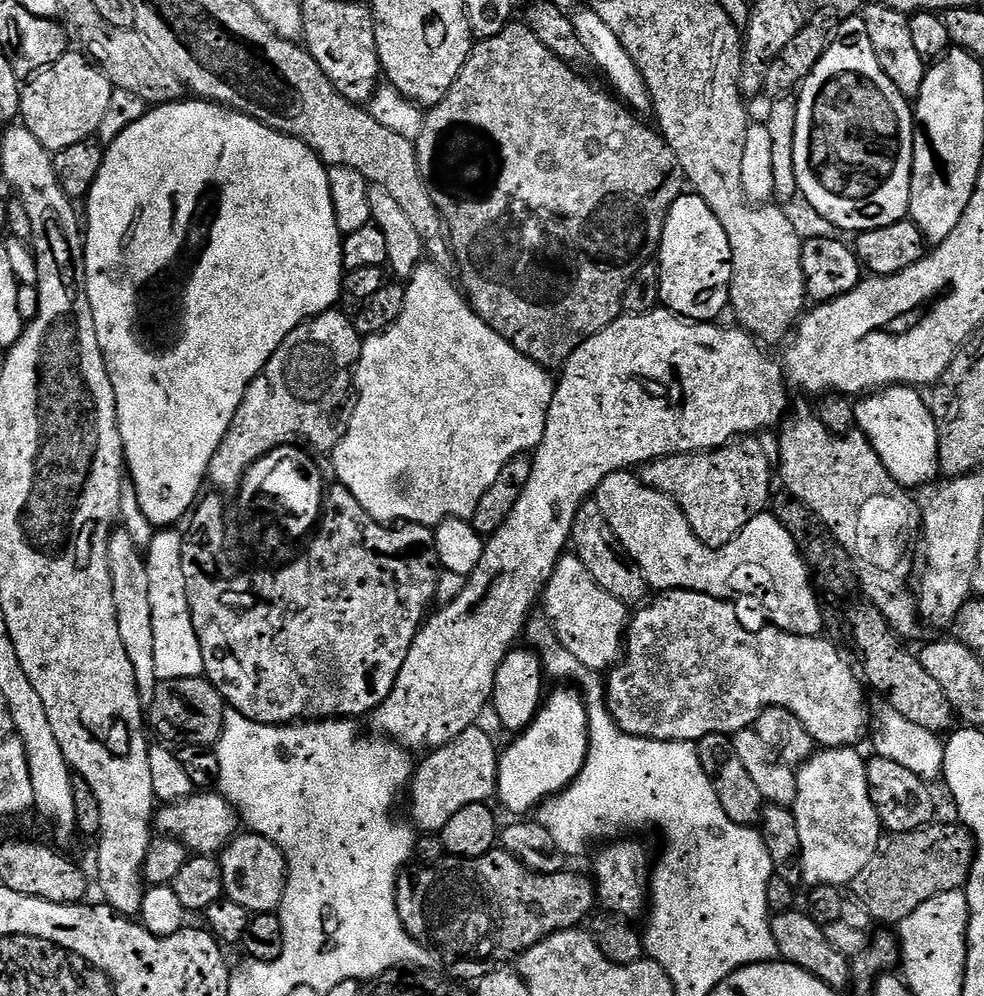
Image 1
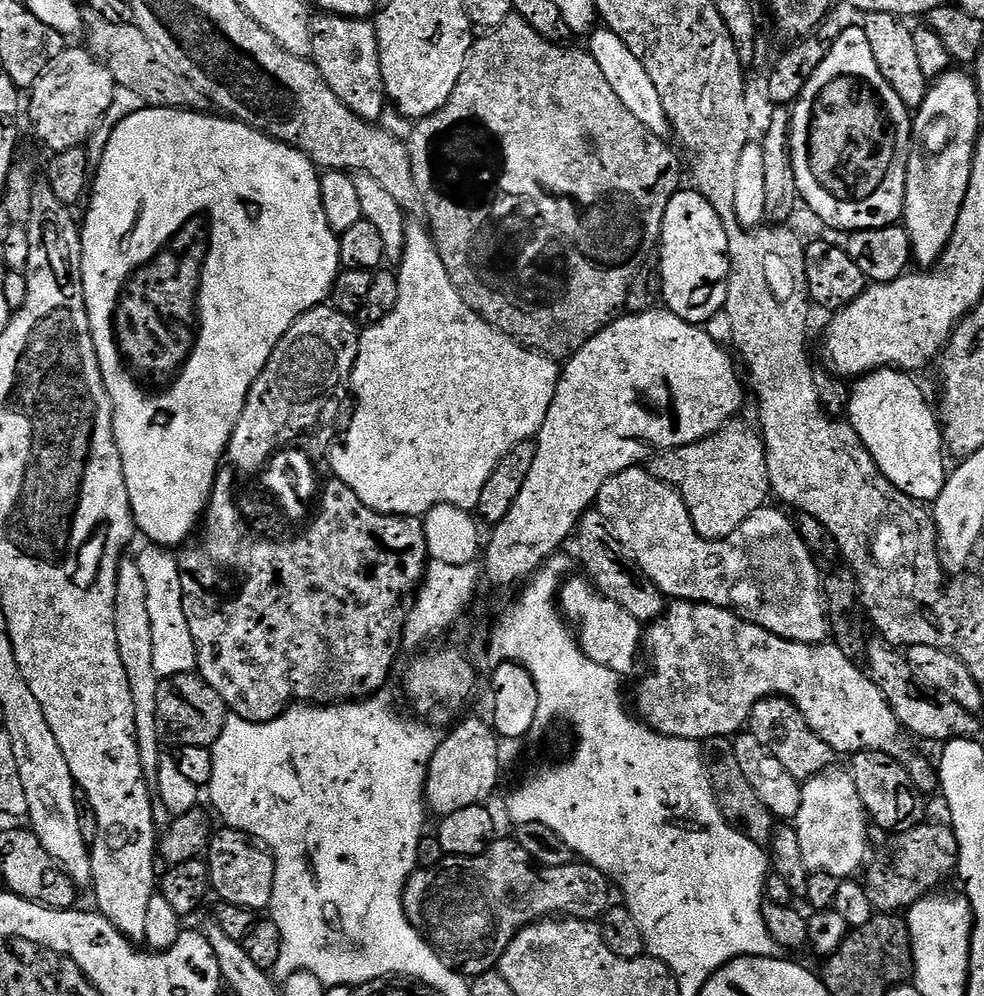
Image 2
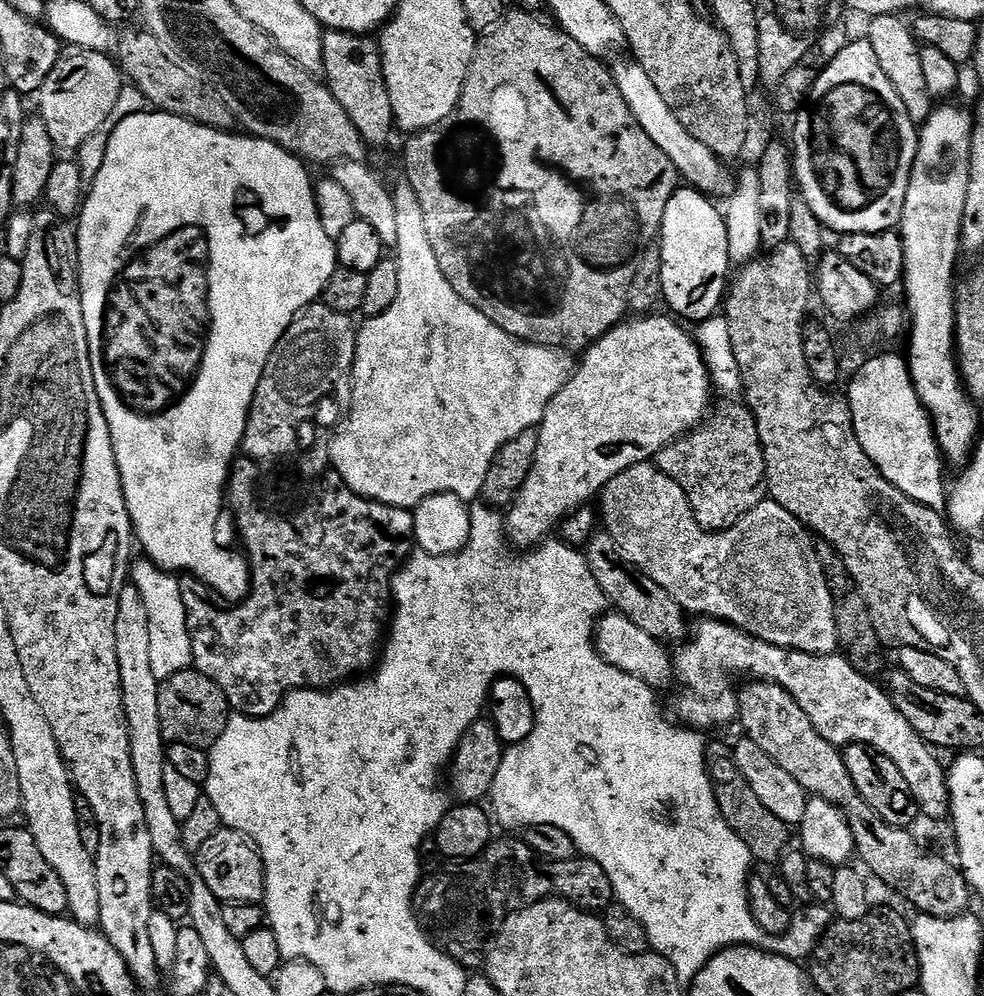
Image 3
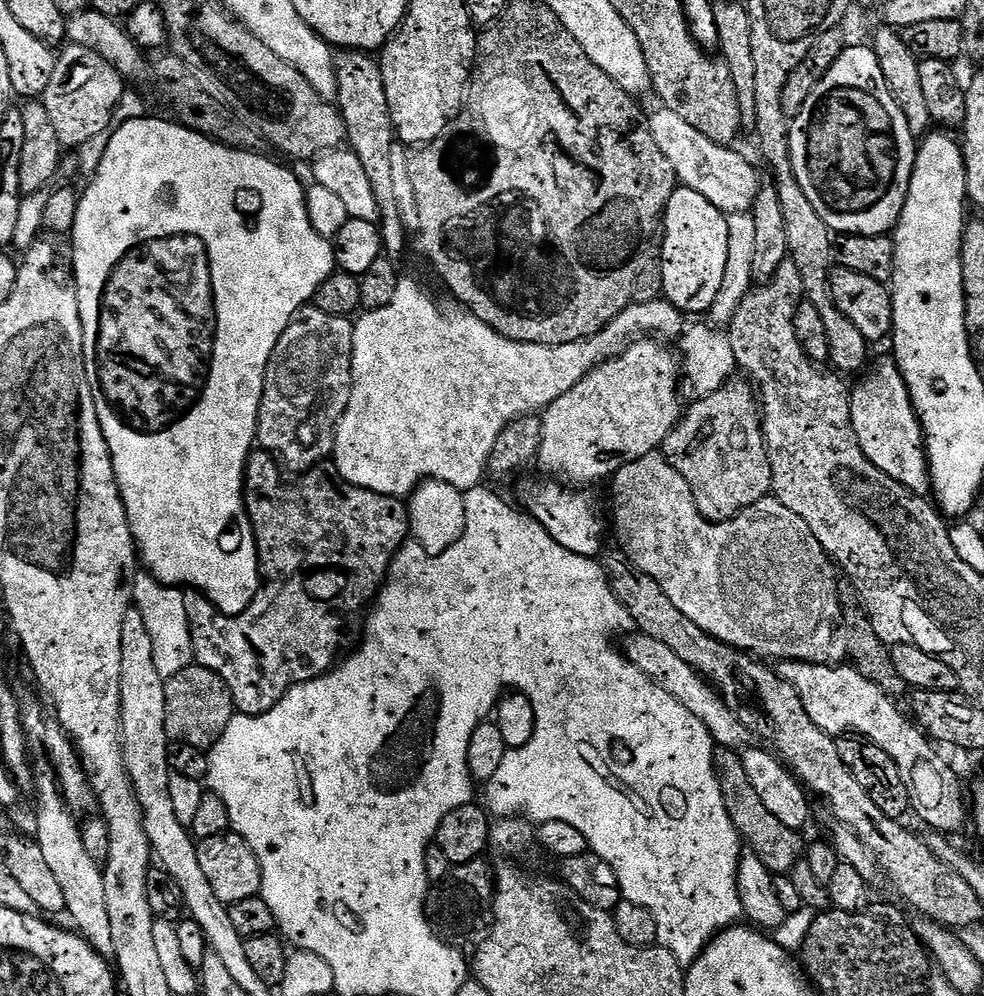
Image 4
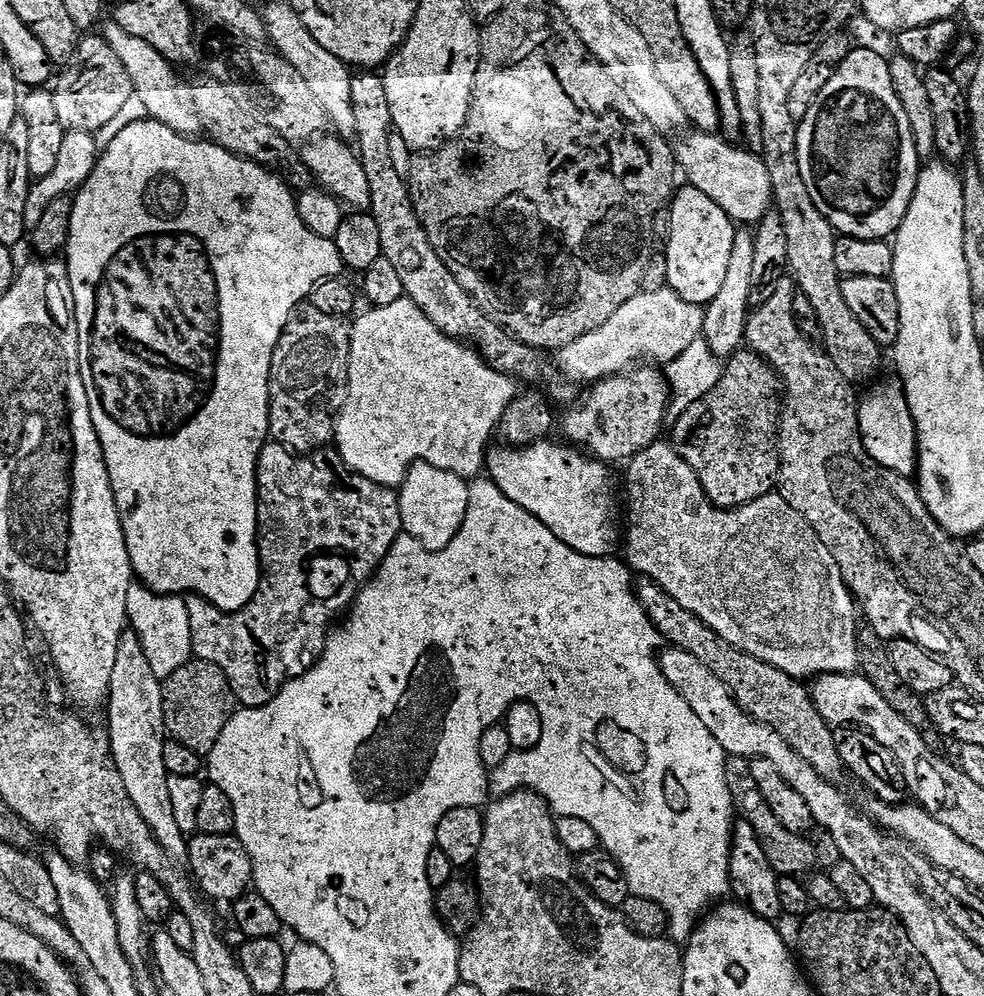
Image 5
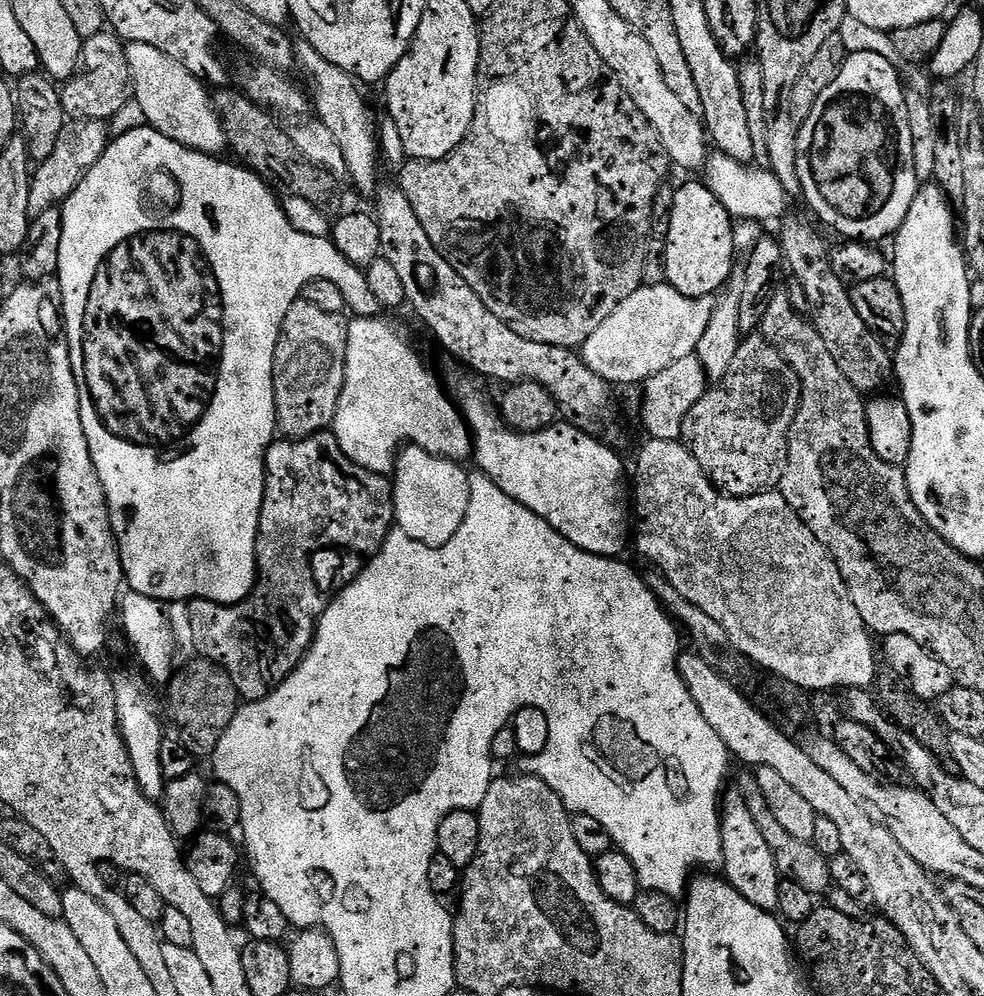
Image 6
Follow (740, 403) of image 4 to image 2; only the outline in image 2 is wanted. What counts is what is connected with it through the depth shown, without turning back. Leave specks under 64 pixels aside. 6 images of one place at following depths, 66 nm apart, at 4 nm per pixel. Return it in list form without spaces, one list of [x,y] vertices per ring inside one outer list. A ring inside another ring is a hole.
[[[725,426],[690,446],[672,448],[651,457],[650,471],[686,502],[694,530],[704,540],[724,540],[734,534],[750,514],[765,507],[764,499],[770,496],[763,451],[759,447],[748,448],[747,438],[739,436],[732,426]]]

